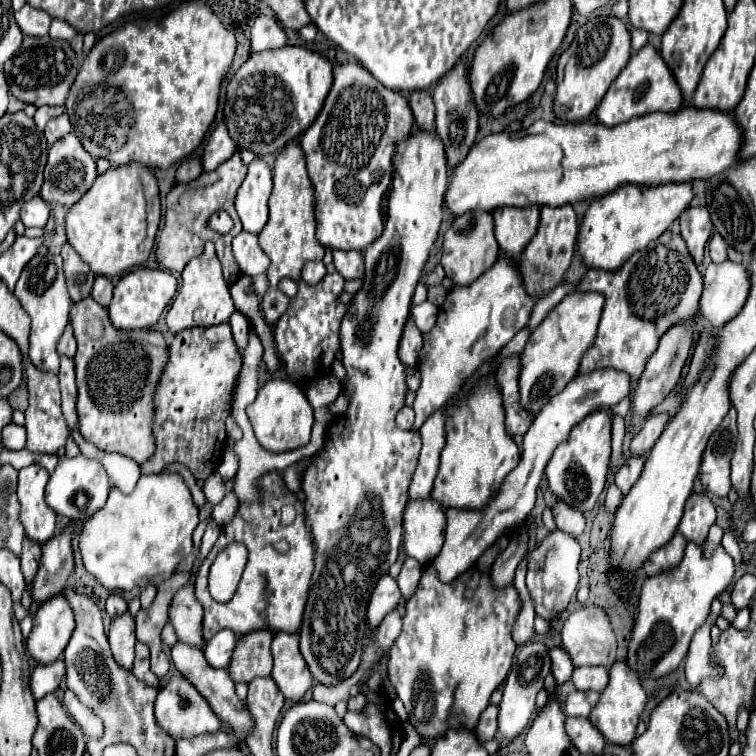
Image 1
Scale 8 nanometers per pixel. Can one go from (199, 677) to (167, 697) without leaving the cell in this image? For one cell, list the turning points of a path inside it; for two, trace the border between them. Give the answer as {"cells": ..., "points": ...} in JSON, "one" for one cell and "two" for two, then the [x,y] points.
{"cells":"two","points":[[179,673],[184,678],[187,678],[190,684],[204,696],[214,714],[220,719],[220,722]]}

